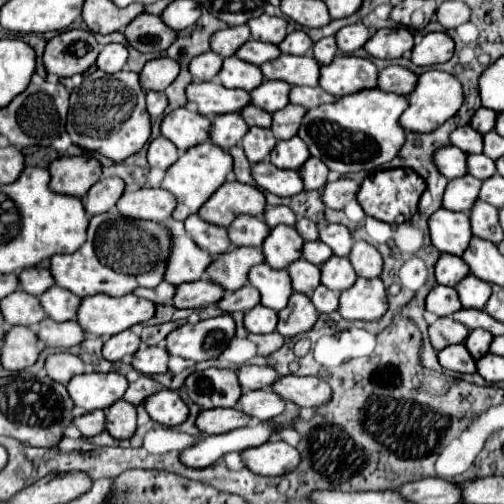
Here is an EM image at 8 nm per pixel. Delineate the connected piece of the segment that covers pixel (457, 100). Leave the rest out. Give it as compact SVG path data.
M431 69L431 71L425 71L423 75L419 75L417 85L409 93L407 99L409 99L409 107L401 115L401 125L405 125L407 131L429 133L459 111L461 101L463 101L463 89L461 89L461 83L457 81L457 77Z

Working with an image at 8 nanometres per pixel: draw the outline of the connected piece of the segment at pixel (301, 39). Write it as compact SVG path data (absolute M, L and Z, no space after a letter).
M291 31L281 43L279 49L289 55L305 55L311 49L313 41L303 31Z

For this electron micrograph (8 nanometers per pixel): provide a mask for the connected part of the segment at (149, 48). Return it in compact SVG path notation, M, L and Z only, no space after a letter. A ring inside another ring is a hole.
M141 13L129 27L123 29L123 35L131 47L141 53L161 53L165 51L177 37L173 29L169 29L161 17Z

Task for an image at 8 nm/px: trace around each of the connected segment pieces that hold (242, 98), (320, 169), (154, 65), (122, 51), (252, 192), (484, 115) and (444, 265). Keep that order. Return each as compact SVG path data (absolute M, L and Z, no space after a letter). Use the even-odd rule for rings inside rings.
M219 81L205 83L189 83L185 89L187 101L195 103L201 115L223 115L223 113L239 113L251 99L247 91L241 89L225 89Z
M309 157L299 169L299 175L305 183L305 189L309 189L309 191L311 189L321 189L327 183L327 171L329 169L325 167L325 163L321 163L321 159Z
M157 57L145 63L145 67L139 73L141 87L153 89L153 91L165 91L173 79L179 75L179 63L169 57Z
M109 43L101 49L95 65L105 73L117 73L127 63L127 49L117 43Z
M227 181L199 209L199 217L215 225L229 227L229 223L239 213L261 215L263 209L265 209L265 197L257 187L239 181Z
M479 107L479 109L475 111L475 115L473 115L473 119L471 119L469 125L471 125L475 131L479 131L479 133L487 133L487 131L493 129L495 117L497 117L495 111L489 111L489 109L485 109L485 107Z
M441 255L435 263L435 275L439 285L455 287L459 279L463 279L469 273L467 263L461 257L455 255Z

